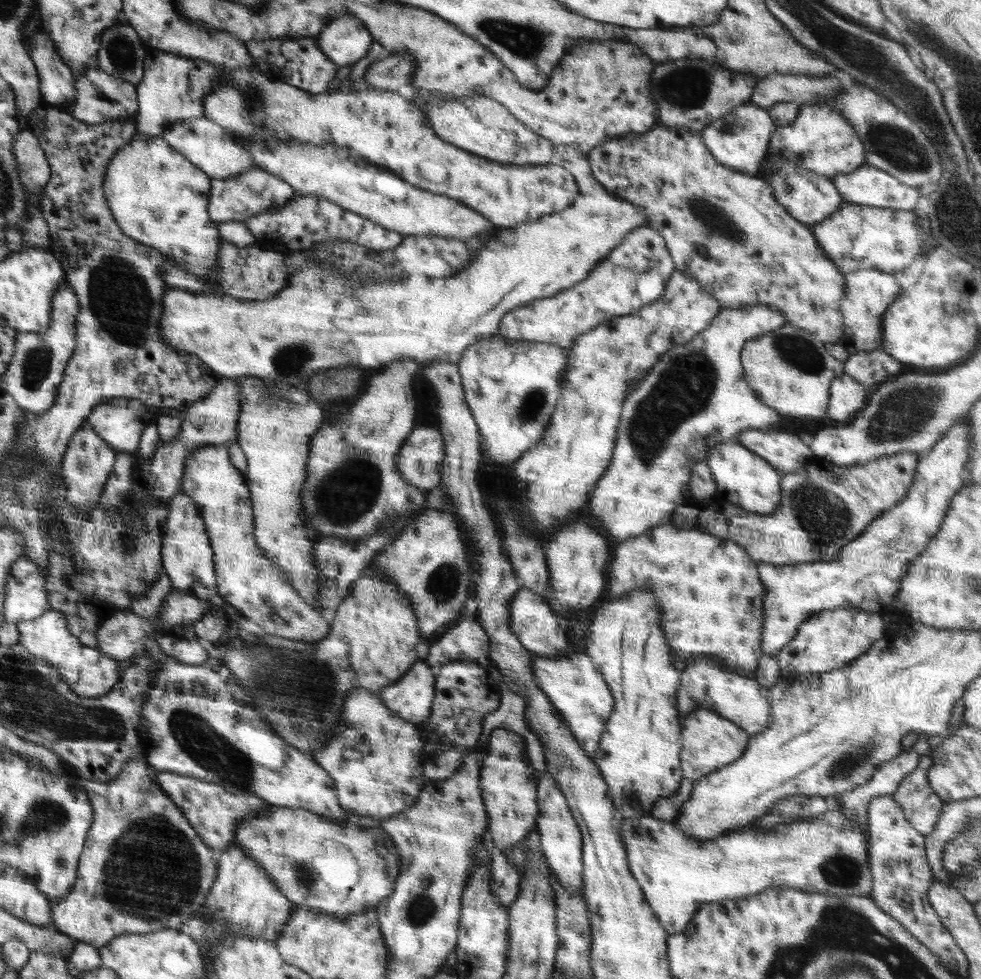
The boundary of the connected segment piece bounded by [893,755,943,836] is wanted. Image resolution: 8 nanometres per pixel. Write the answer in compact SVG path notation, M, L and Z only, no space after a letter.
M922 756L918 766L900 781L898 788L893 792L893 799L900 805L904 818L922 836L933 831L943 805L927 779L931 757Z

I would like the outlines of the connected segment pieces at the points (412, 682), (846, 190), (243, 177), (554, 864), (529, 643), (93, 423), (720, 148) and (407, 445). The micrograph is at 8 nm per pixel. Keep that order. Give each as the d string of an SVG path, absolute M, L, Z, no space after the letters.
M424 658L417 659L399 681L382 687L378 697L390 712L402 720L418 724L430 714L435 676Z
M867 163L849 173L834 175L832 181L846 203L912 211L918 202L918 198L921 196L920 191L902 184L902 182L890 176L885 170L880 170Z
M258 167L251 168L248 172L236 176L211 179L211 187L207 211L210 220L218 226L221 222L246 222L249 217L266 212L275 206L284 206L296 196L291 184L284 182L275 174L266 172Z
M548 772L541 773L537 780L537 801L536 828L539 830L541 850L546 863L552 868L552 873L556 875L562 888L572 892L581 890L583 885L582 833L570 812L566 797L562 794L552 774Z
M521 586L511 598L509 615L509 629L518 638L520 644L532 652L534 656L548 657L549 659L566 657L566 650L568 650L566 627L562 626L557 618L554 618L551 608L539 594Z
M116 397L96 406L86 424L118 452L134 452L152 418L141 401Z
M752 103L734 107L727 115L714 119L700 135L712 157L724 166L752 176L759 176L760 166L766 158L772 133L778 126L767 113L767 109Z
M435 423L430 426L418 424L412 430L412 434L402 443L397 454L397 471L408 484L428 491L441 484L439 473L445 457L443 440L442 433Z

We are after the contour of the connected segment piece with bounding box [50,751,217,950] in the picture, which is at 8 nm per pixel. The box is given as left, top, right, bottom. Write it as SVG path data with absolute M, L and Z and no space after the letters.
M141 751L139 756L131 756L126 765L114 780L108 782L93 782L90 784L88 779L78 779L77 785L81 786L89 795L90 802L93 805L93 824L89 830L85 841L84 853L81 857L81 864L77 870L77 882L73 886L72 892L62 898L61 901L50 901L50 911L52 911L51 924L62 934L69 935L73 942L85 942L97 947L106 945L113 938L126 932L134 934L155 933L164 929L177 930L182 924L190 921L190 916L194 915L205 901L206 895L216 881L217 864L212 858L210 847L198 837L198 833L190 826L182 811L167 797L167 794L159 788L157 782L153 779L153 774L147 770L147 758Z

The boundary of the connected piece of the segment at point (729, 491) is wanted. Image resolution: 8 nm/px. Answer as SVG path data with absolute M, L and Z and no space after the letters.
M726 442L714 445L706 450L705 463L714 475L718 494L725 502L752 513L767 515L774 512L782 502L780 488L782 473L777 471L767 460L750 452L738 442Z

